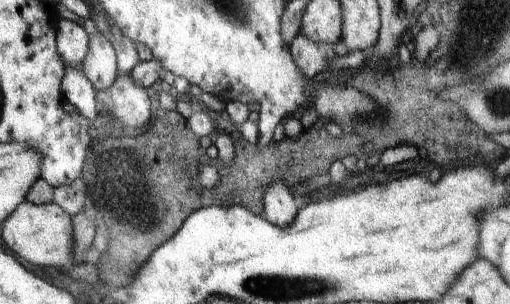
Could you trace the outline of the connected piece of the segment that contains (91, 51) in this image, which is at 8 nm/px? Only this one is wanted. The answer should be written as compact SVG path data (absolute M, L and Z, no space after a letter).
M101 32L88 35L87 49L78 59L95 89L107 92L118 79L114 46Z

